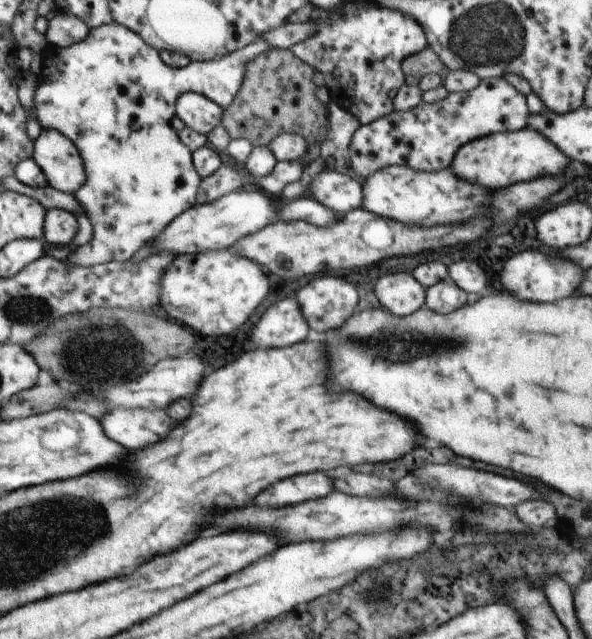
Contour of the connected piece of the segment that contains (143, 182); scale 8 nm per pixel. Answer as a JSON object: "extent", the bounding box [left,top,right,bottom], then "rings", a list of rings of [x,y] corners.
{"extent":[35,23,274,267],"rings":[[[111,23],[97,28],[89,28],[89,34],[82,41],[67,48],[48,45],[42,51],[42,73],[40,74],[40,84],[35,91],[35,118],[38,118],[38,121],[41,122],[43,129],[55,129],[62,135],[66,134],[66,137],[69,137],[74,142],[74,145],[77,145],[83,159],[86,181],[74,195],[81,201],[86,215],[92,219],[93,224],[93,238],[67,255],[66,261],[68,264],[94,267],[103,263],[128,262],[136,251],[142,246],[148,245],[174,218],[180,217],[186,210],[194,206],[194,203],[196,203],[196,191],[198,191],[198,185],[203,179],[200,179],[201,174],[196,173],[197,168],[193,163],[192,149],[182,141],[179,133],[174,130],[171,124],[172,118],[177,115],[175,110],[177,109],[178,99],[182,94],[198,92],[215,101],[223,108],[228,107],[232,100],[237,97],[238,91],[240,91],[248,63],[259,55],[268,53],[271,49],[274,48],[266,40],[256,40],[254,43],[244,47],[244,49],[233,51],[219,60],[191,61],[186,67],[173,68],[161,58],[157,48],[150,47],[141,38],[141,35],[138,35],[133,29],[124,27],[124,25],[119,23]]]}

